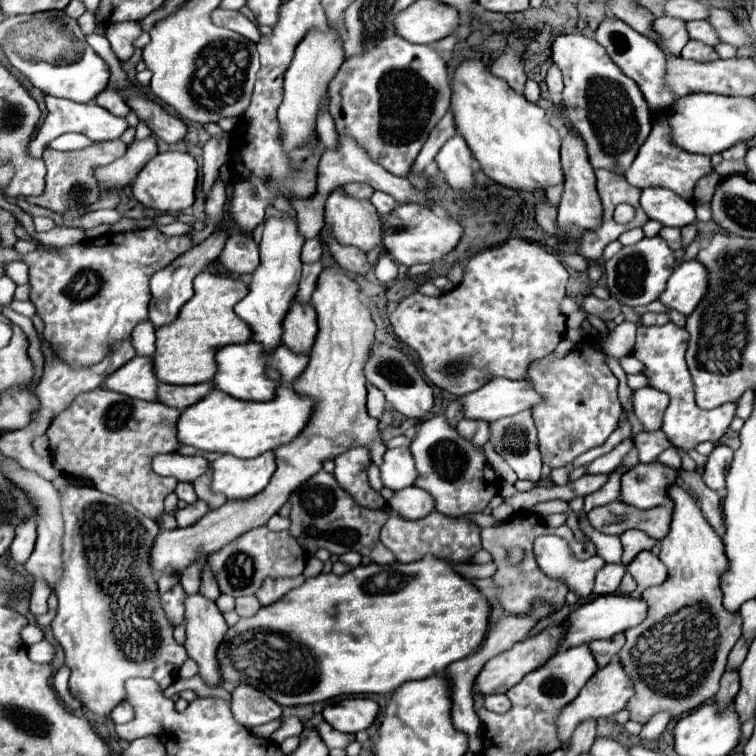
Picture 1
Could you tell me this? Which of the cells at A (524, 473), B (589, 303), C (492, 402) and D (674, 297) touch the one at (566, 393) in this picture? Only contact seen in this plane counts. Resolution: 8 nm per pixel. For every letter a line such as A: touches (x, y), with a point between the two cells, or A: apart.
A: touches (537, 436)
B: apart
C: touches (536, 391)
D: apart

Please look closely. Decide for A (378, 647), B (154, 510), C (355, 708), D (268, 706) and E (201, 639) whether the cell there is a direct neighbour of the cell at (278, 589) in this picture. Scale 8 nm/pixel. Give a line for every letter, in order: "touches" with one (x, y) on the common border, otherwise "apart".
A: touches (284, 594)
B: apart
C: apart
D: apart
E: apart

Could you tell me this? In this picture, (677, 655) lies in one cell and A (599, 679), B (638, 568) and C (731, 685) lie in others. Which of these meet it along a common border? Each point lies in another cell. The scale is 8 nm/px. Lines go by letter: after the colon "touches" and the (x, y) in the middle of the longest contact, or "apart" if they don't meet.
A: touches (629, 678)
B: touches (663, 581)
C: touches (719, 684)

